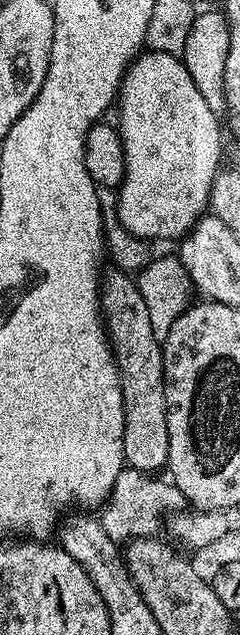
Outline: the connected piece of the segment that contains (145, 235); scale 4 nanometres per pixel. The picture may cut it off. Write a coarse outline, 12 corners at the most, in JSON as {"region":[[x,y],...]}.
{"region":[[178,55],[129,64],[118,222],[180,240],[209,210],[222,119]]}

